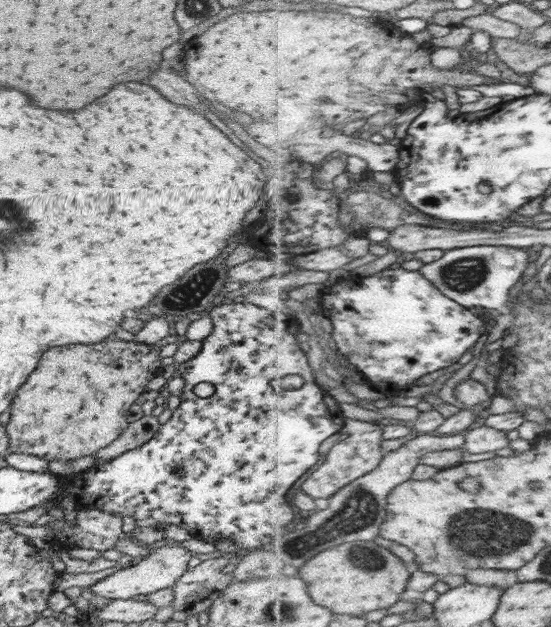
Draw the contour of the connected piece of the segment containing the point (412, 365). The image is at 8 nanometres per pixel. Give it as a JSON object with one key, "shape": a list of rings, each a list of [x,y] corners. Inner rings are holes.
{"shape":[[[383,270],[369,278],[335,283],[327,292],[321,297],[333,324],[355,322],[353,328],[335,326],[333,338],[341,355],[345,354],[354,368],[361,368],[358,371],[368,382],[386,382],[392,388],[414,386],[419,378],[457,364],[490,328],[468,307],[435,288],[419,270]],[[355,290],[365,298],[355,298]]]}

